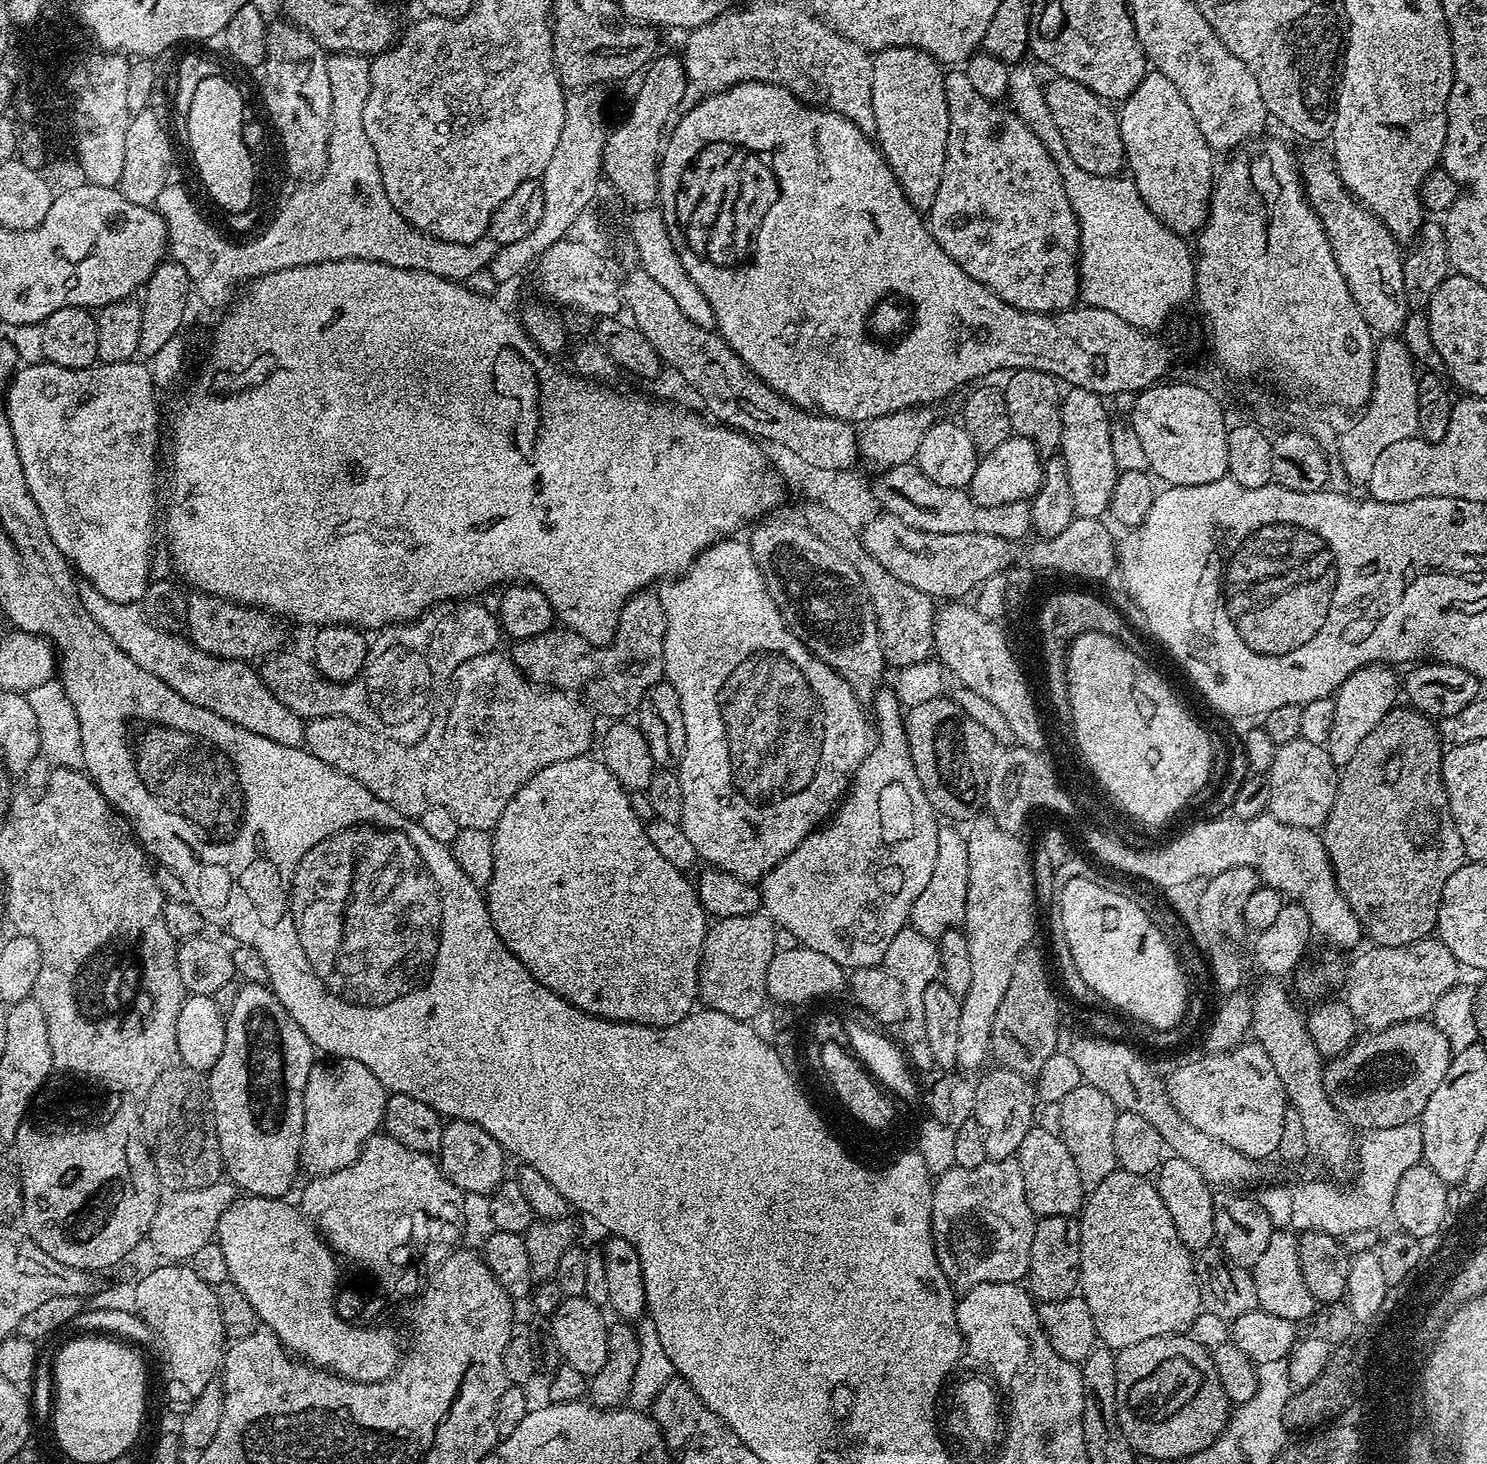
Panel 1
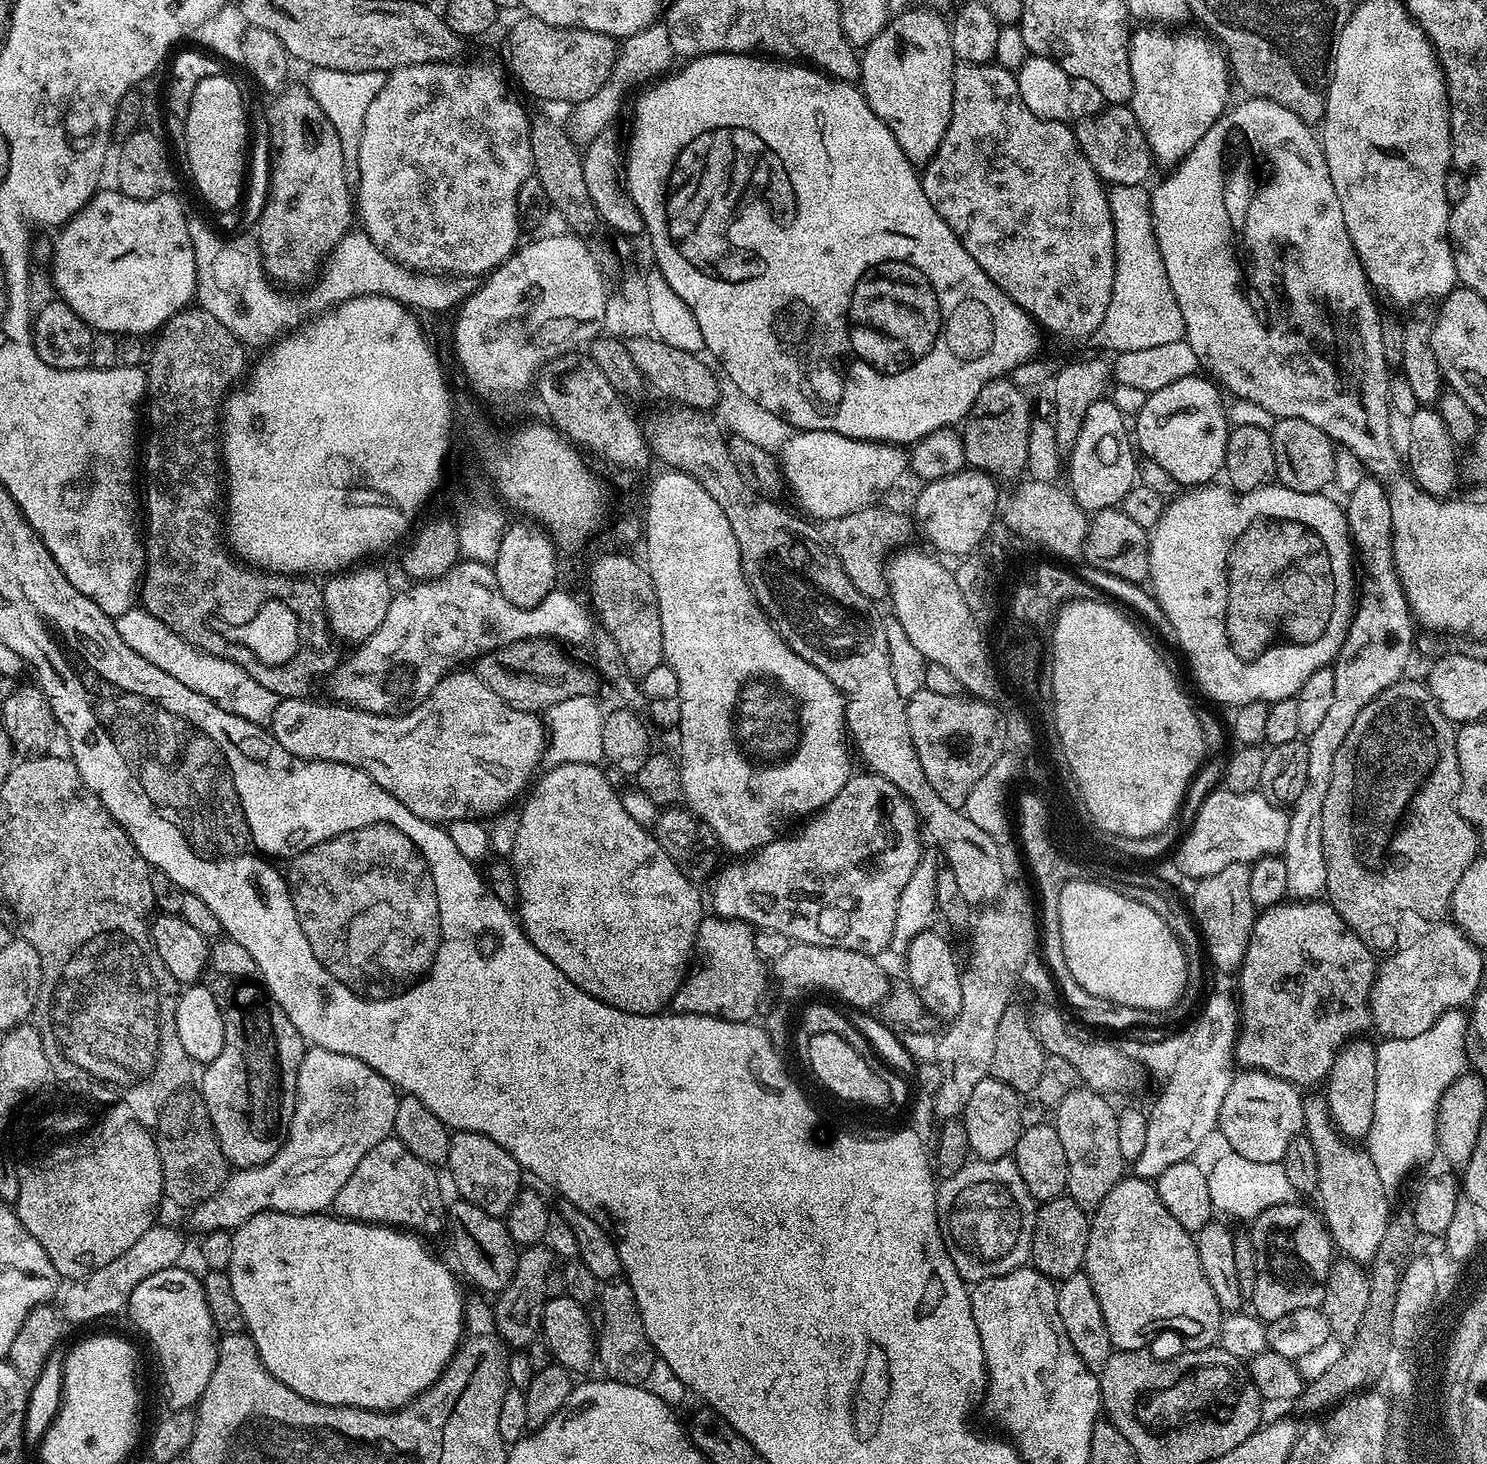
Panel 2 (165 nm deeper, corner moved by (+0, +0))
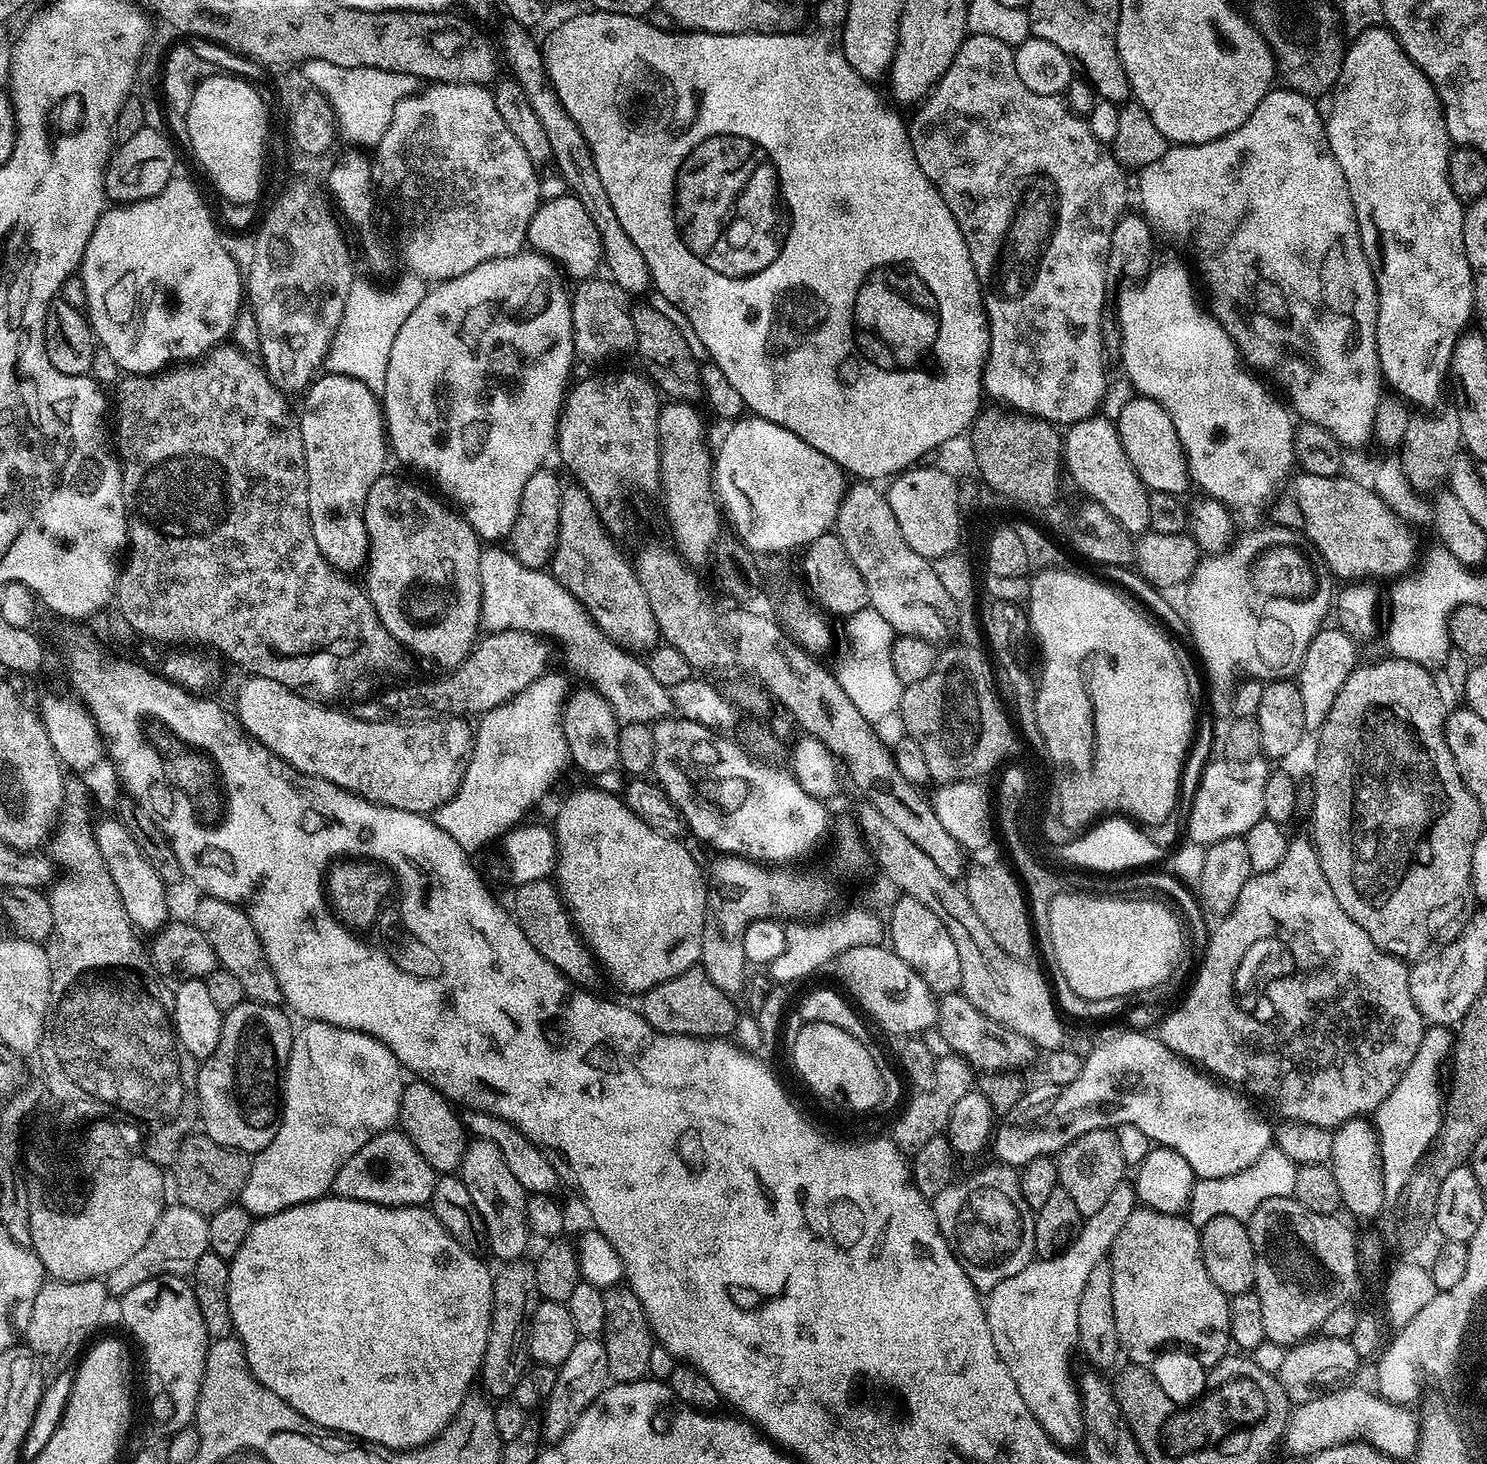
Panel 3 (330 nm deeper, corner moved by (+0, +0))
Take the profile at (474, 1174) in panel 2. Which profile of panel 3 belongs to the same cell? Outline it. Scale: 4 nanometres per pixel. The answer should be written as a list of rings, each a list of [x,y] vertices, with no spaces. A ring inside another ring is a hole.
[[[473,1139],[458,1169],[460,1180],[470,1190],[470,1198],[474,1198],[474,1206],[484,1223],[487,1251],[497,1256],[497,1261],[507,1262],[521,1259],[528,1248],[530,1233],[528,1230],[528,1198],[522,1182],[514,1178],[510,1166],[506,1166],[506,1158],[502,1158],[502,1150],[494,1146],[494,1142]]]

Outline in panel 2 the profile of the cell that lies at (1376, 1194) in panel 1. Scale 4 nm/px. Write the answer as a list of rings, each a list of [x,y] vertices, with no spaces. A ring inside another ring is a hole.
[[[1452,1008],[1415,1038],[1384,1038],[1376,1044],[1374,1122],[1366,1137],[1366,1151],[1384,1188],[1395,1190],[1412,1168],[1437,1151],[1436,1111],[1448,1087],[1466,1071],[1468,1021],[1461,1009]]]

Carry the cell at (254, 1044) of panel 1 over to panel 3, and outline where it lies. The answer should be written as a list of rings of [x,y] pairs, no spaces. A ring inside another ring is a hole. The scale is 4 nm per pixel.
[[[247,998],[234,1006],[234,1010],[223,1013],[224,1025],[218,1050],[204,1059],[196,1073],[196,1097],[200,1100],[198,1120],[203,1135],[214,1138],[214,1142],[227,1148],[237,1148],[240,1152],[255,1154],[270,1146],[274,1134],[278,1134],[278,1126],[282,1122],[282,1077],[288,1067],[294,1035],[294,1027],[287,1015],[289,1013],[283,1007],[260,1004]]]

